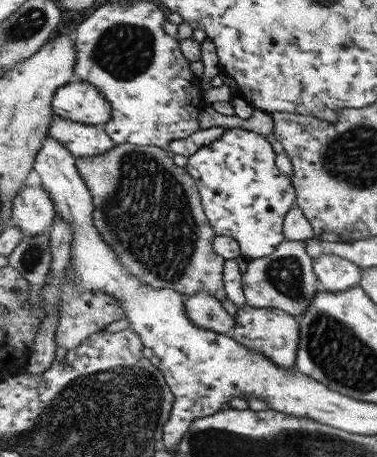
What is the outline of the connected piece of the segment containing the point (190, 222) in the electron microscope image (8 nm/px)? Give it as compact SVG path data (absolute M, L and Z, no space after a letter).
M123 144L104 155L77 158L95 201L93 224L142 283L170 288L184 297L205 291L224 302L228 298L222 277L226 259L215 251L216 233L204 213L199 186L167 153L157 146Z

